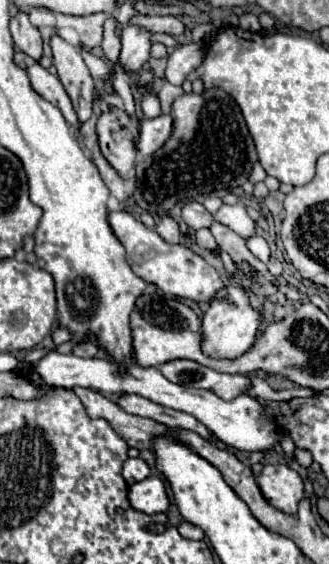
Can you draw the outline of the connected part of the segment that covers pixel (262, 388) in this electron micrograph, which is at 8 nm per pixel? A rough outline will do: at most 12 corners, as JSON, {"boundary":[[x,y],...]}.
{"boundary":[[251,376],[249,396],[265,400],[291,400],[311,396],[309,388],[275,392],[263,378]]}

